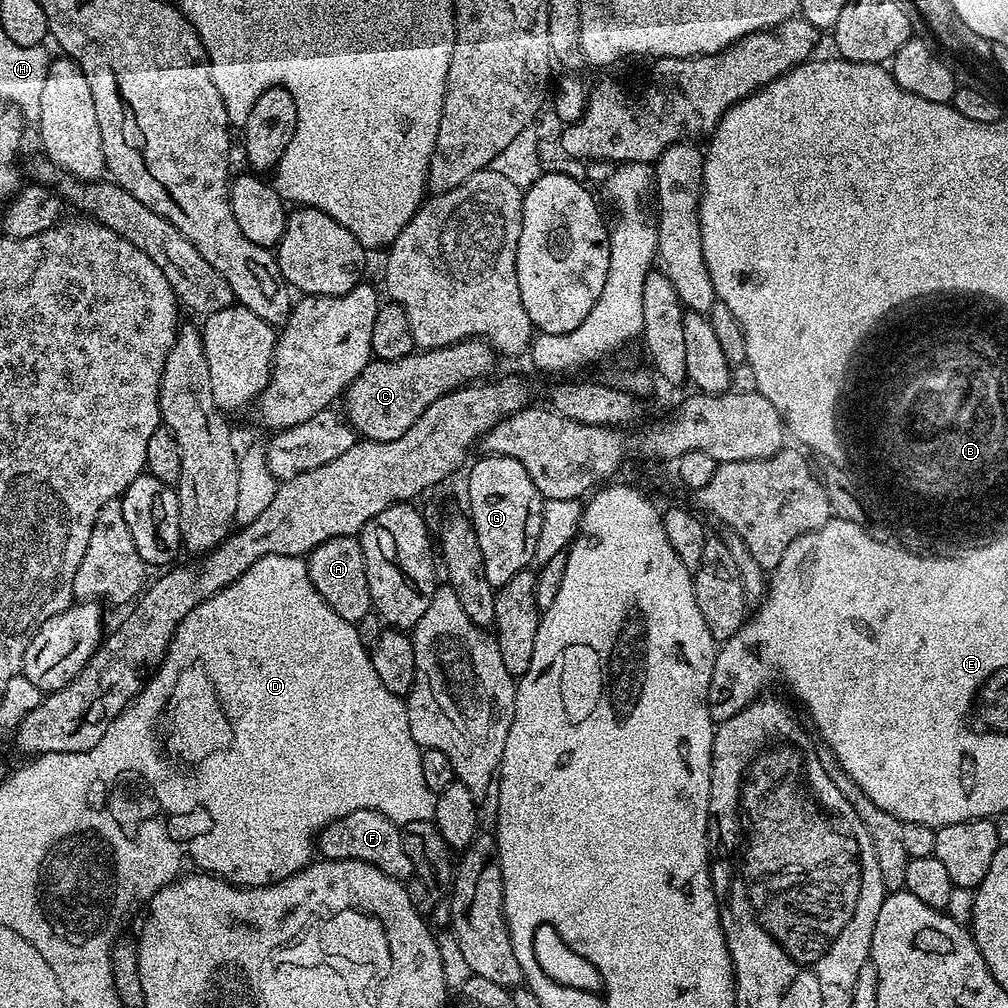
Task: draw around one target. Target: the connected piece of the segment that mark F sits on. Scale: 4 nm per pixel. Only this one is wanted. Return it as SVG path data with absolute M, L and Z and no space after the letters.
M354 810L354 814L346 814L341 820L330 822L314 841L314 848L326 860L357 860L373 864L382 874L405 882L414 876L412 863L402 850L400 837L401 825L390 822L386 814L378 814L378 810Z

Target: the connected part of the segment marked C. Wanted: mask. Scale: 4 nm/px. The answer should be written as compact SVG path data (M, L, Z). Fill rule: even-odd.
M478 339L459 340L449 348L420 350L397 360L373 358L342 397L342 404L348 407L346 419L363 439L394 442L394 438L402 438L426 414L430 402L456 388L491 377L496 360L498 356L492 345Z

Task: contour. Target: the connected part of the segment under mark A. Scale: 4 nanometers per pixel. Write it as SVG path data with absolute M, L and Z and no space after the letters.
M355 536L330 538L330 542L322 542L306 557L310 582L322 594L322 598L346 622L359 625L373 611L370 598L370 586L366 582L366 566L359 539Z

